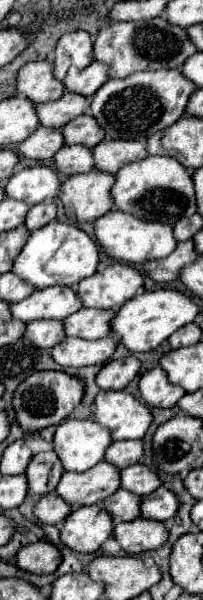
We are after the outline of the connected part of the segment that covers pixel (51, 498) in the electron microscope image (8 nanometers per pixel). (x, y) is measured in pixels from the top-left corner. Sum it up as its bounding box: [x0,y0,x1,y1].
[35,491,73,525]

